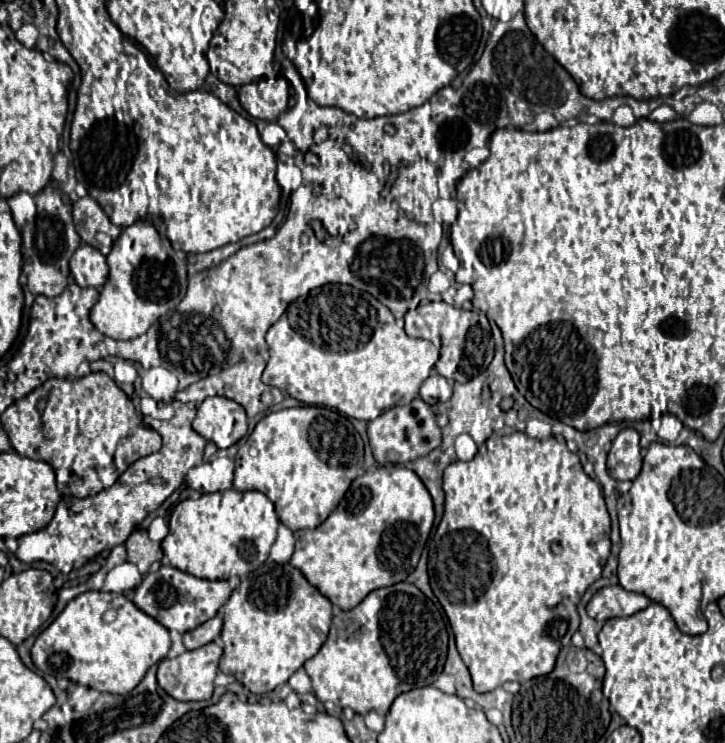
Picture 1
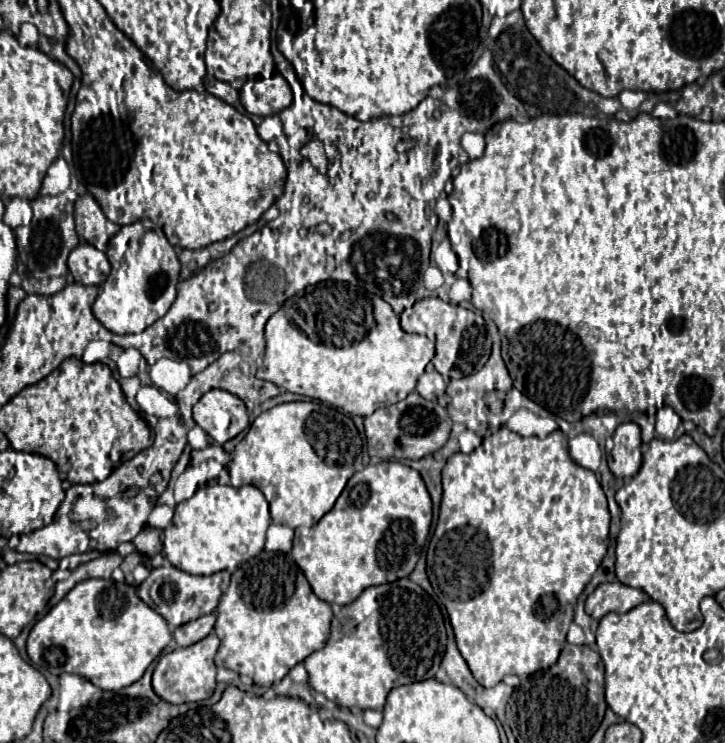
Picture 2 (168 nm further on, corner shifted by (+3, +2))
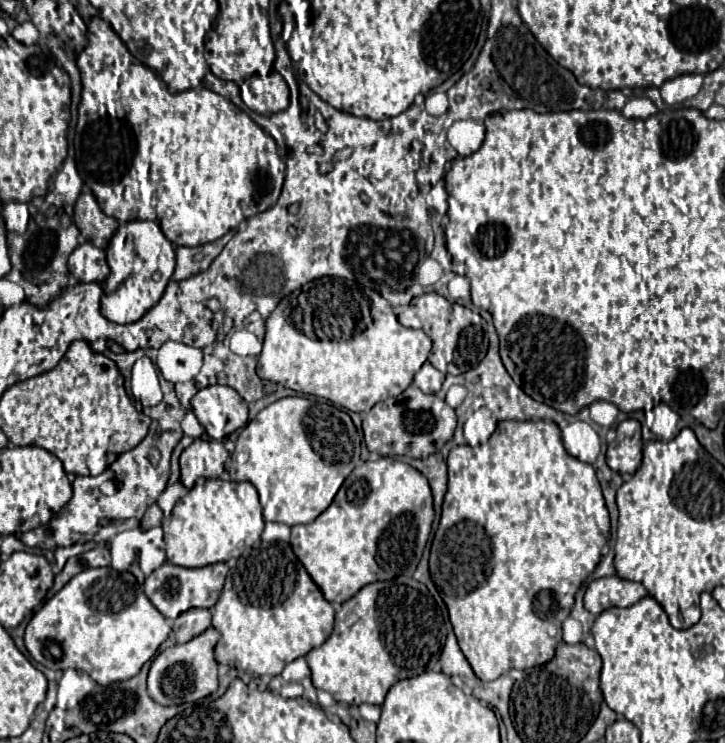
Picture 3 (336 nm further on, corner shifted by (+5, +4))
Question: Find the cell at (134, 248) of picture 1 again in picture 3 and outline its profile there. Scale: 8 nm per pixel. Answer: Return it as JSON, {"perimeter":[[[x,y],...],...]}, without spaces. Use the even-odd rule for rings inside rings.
{"perimeter":[[[128,221],[118,227],[114,233],[108,249],[108,265],[110,275],[104,283],[104,295],[102,295],[102,315],[118,325],[134,323],[138,321],[150,307],[158,303],[162,297],[176,265],[174,247],[164,237],[160,225],[156,221]],[[160,271],[160,281],[154,281],[152,275]]]}

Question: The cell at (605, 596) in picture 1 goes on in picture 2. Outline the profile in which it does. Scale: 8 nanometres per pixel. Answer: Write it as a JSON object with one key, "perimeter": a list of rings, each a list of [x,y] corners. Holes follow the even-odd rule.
{"perimeter":[[[618,581],[614,583],[602,583],[596,587],[596,591],[586,599],[586,613],[594,619],[602,619],[606,613],[626,613],[640,603],[644,603],[648,595],[642,589],[634,589],[628,585],[622,585]]]}

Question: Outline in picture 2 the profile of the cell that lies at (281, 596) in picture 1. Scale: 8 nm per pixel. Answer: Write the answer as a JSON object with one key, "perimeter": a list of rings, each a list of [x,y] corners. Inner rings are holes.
{"perimeter":[[[262,551],[232,573],[230,587],[220,597],[214,627],[220,639],[216,665],[248,675],[256,685],[270,687],[310,653],[324,647],[330,619],[330,603],[314,595],[300,567],[288,555]]]}

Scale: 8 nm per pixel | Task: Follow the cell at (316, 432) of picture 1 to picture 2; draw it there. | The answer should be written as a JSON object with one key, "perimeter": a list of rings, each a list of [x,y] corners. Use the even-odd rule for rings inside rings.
{"perimeter":[[[320,401],[282,403],[260,413],[228,463],[234,487],[254,485],[270,503],[274,523],[312,527],[326,515],[356,471],[362,439],[352,419]]]}

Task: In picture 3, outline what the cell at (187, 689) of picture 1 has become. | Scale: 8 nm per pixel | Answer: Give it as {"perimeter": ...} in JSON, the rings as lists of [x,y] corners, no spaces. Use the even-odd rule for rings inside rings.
{"perimeter":[[[208,627],[202,635],[188,643],[164,649],[150,665],[148,673],[148,695],[160,705],[180,705],[204,699],[218,689],[218,663],[214,659],[214,647],[220,635],[214,627]]]}

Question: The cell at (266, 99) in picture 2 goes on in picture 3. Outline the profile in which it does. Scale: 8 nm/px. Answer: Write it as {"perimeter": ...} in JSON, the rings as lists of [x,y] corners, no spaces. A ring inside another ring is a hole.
{"perimeter":[[[278,71],[248,77],[240,85],[240,91],[246,107],[250,107],[260,115],[284,111],[290,103],[289,89]]]}

